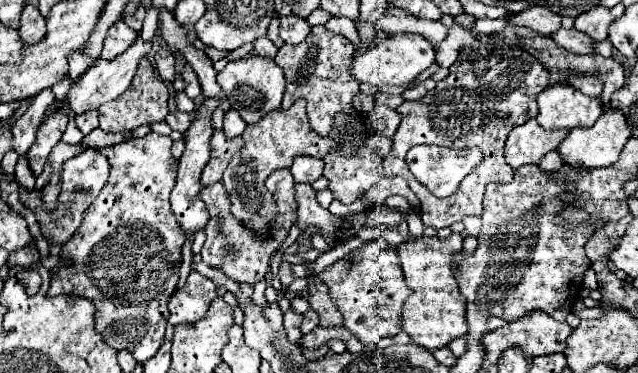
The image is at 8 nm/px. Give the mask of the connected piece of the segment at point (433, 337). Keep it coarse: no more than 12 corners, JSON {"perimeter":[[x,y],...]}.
{"perimeter":[[462,237],[398,247],[406,285],[400,325],[428,351],[464,337],[452,275]]}

